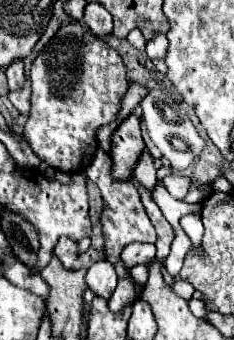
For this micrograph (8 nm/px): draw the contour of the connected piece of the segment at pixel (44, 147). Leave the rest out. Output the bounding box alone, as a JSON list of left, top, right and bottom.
[23,23,129,173]

